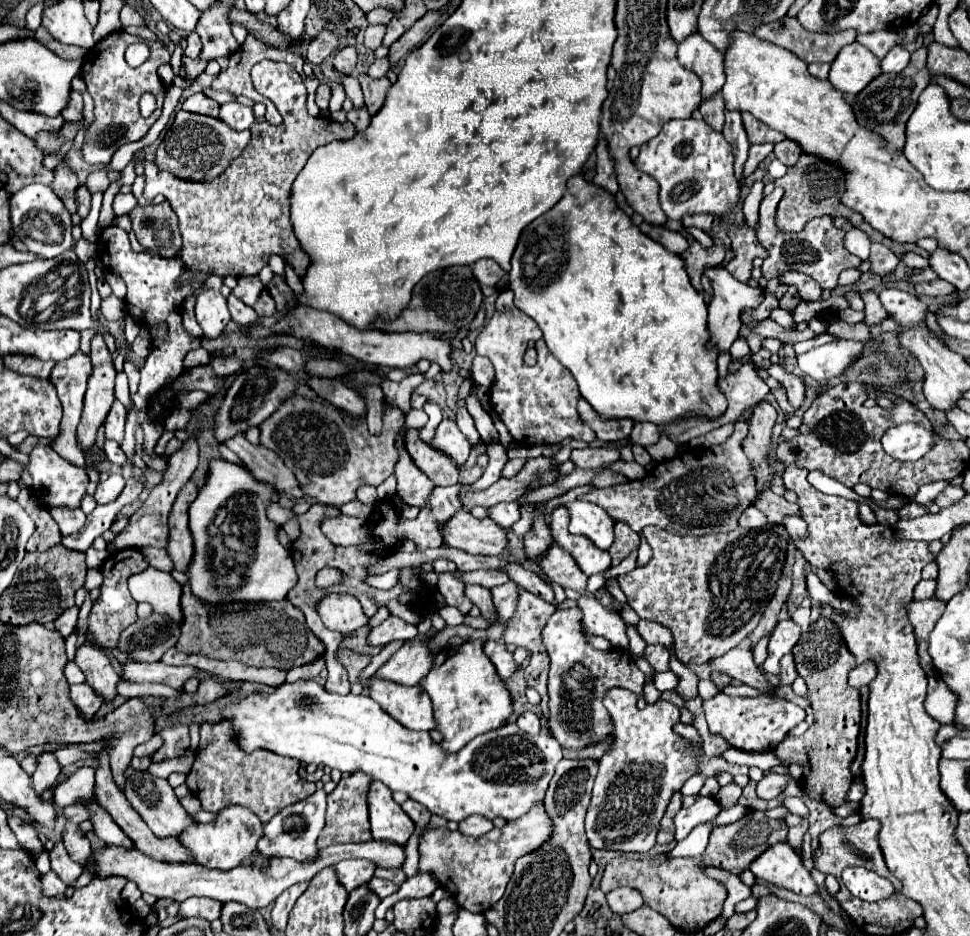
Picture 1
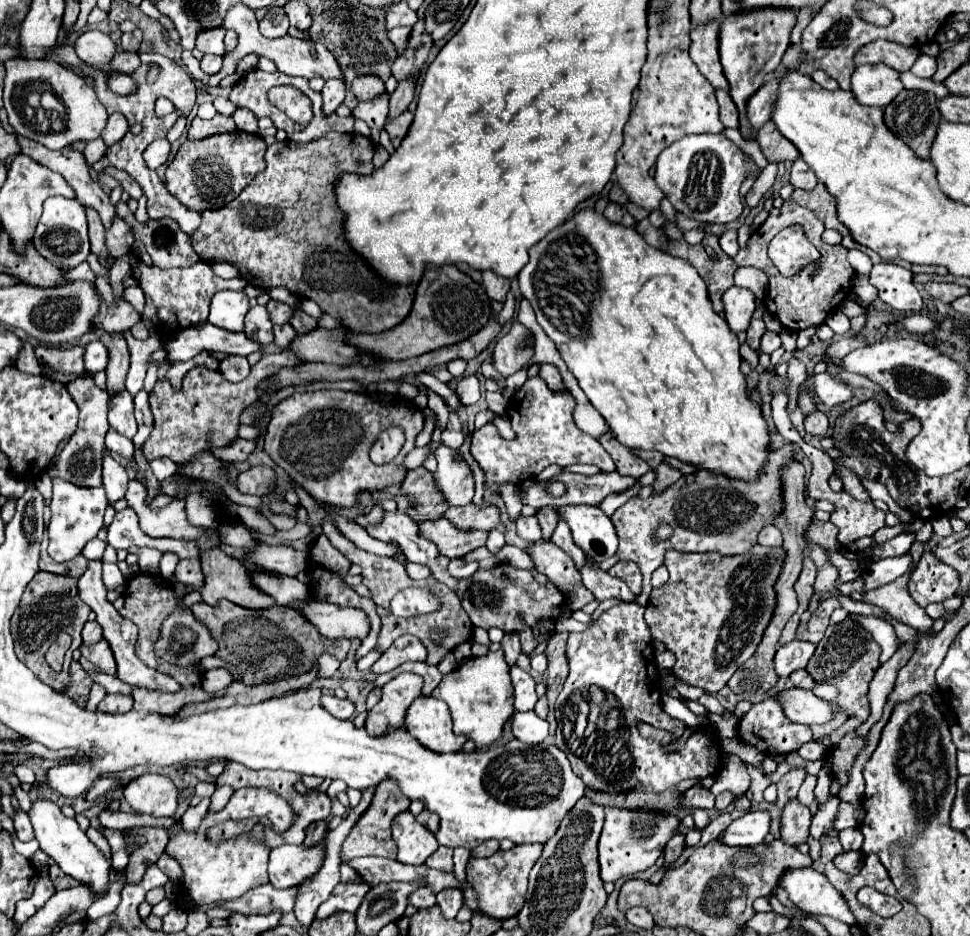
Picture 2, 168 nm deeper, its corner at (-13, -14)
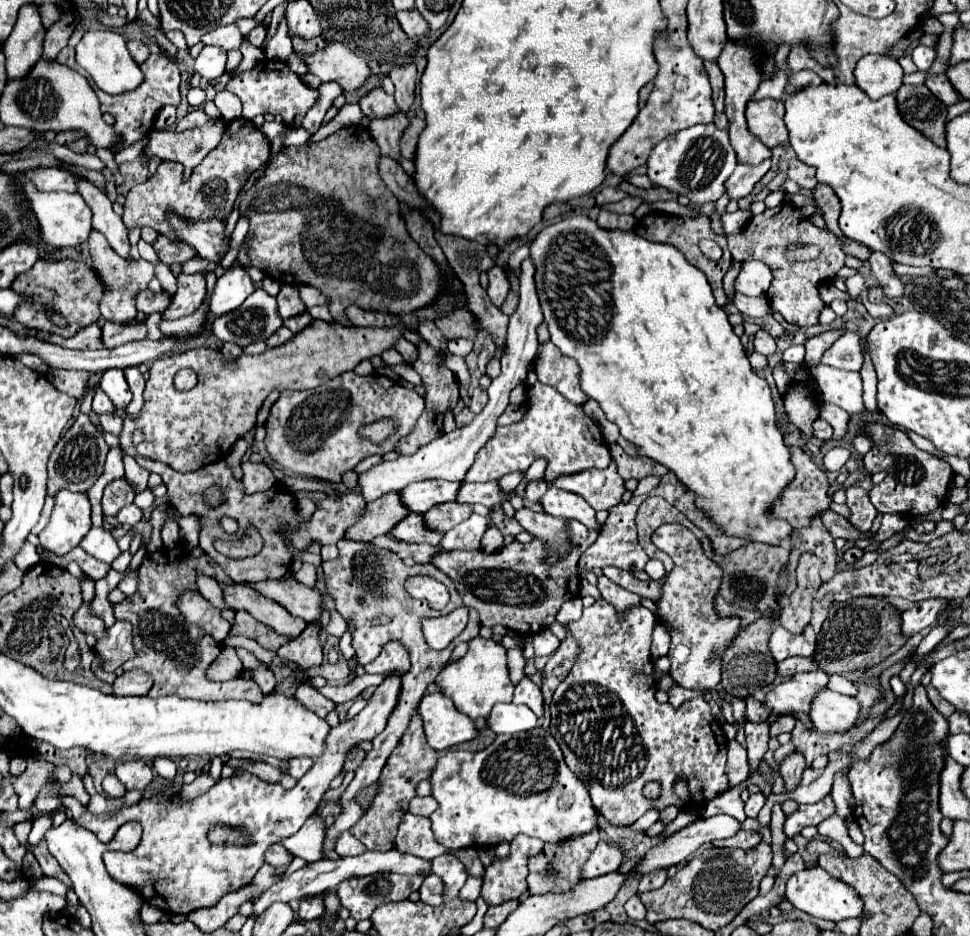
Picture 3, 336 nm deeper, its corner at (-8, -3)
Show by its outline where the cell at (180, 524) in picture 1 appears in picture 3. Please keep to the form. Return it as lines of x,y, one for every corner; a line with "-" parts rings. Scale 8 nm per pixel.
248,582
224,586
224,602
232,610
244,610
244,612
252,614
256,620
274,628
278,634
288,634
292,638
296,638
308,624
302,618
294,618
278,602
264,598

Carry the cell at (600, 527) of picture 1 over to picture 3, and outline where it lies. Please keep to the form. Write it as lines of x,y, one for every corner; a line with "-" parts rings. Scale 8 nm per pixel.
548,488
546,496
542,496
542,506
548,514
556,516
556,518
574,518
578,522
582,522
586,528
600,532
600,524
596,520
596,510
590,508
590,504
586,504
584,498
580,498
578,494
570,494
566,490
558,490
558,488

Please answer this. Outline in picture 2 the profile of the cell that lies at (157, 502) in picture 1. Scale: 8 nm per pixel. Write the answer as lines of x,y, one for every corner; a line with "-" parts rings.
189,557
181,559
179,563
179,581
185,585
191,585
193,589
199,589
203,585
203,571
199,557

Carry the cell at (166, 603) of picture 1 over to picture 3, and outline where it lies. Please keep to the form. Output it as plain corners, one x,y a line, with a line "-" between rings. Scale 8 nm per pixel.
168,520
162,528
162,542
164,542
164,548
172,550
178,546
178,524
174,524
174,520

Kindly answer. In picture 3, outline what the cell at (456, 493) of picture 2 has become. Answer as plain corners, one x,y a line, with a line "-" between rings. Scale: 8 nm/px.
422,480
418,484
410,484
402,488
402,500
406,508
412,512
428,512
432,506
442,502
452,502
458,496
462,482
448,482
448,480

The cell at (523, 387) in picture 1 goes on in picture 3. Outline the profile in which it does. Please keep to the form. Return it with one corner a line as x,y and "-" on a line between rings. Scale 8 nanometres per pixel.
540,382
528,386
526,396
526,412
522,420
496,428
494,436
478,450
464,482
488,482
498,480
510,472
526,472
530,464
540,456
548,458
544,476
546,480
554,480
554,476
580,472
586,468
602,470
610,464
612,458
600,434
600,428
576,404
568,402
556,388

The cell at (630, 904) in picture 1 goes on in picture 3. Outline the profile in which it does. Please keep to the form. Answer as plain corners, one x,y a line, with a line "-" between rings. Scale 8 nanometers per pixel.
632,896
632,898
624,904
624,910
626,910
626,914
628,914
630,920
644,920
646,910
644,910
644,904
640,902
638,896

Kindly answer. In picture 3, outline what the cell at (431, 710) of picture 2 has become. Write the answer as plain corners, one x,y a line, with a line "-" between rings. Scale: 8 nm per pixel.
442,692
426,694
418,704
424,722
426,740
434,750
448,750
476,736
474,722
454,708
454,702

